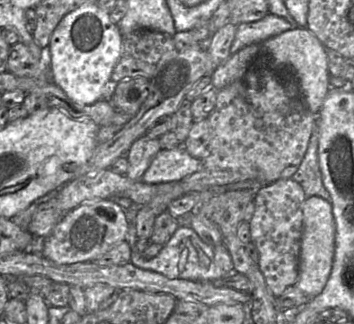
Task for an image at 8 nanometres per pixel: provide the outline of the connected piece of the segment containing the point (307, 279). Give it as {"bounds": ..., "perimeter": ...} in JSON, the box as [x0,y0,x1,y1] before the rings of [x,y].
{"bounds":[295,196,335,299],"perimeter":[[[317,196],[306,198],[303,203],[303,231],[298,278],[295,285],[310,299],[323,291],[329,279],[334,257],[335,231],[331,202]]]}

